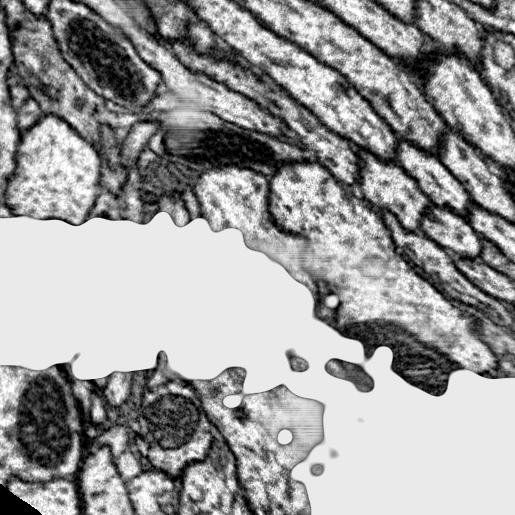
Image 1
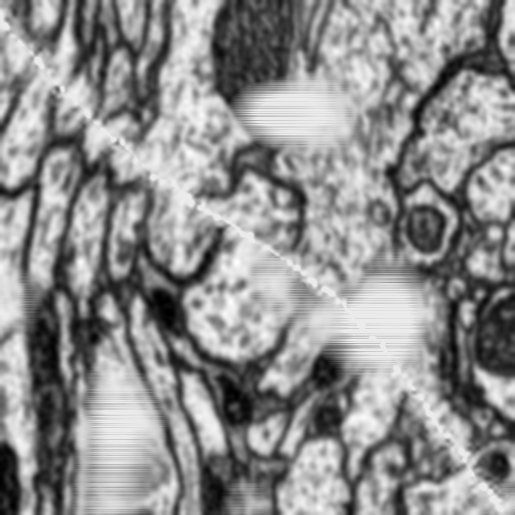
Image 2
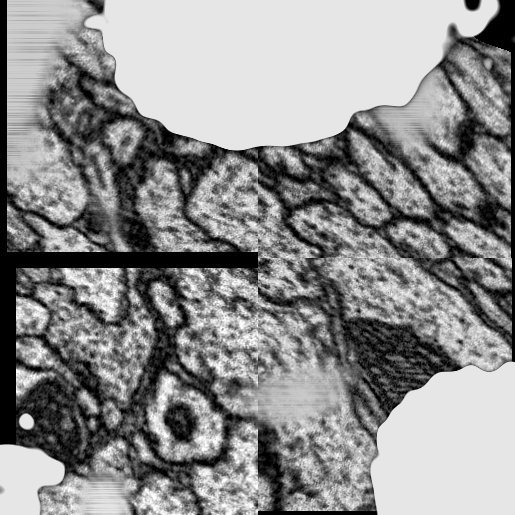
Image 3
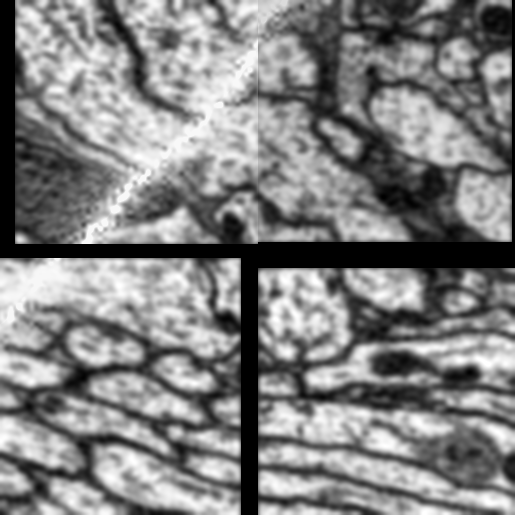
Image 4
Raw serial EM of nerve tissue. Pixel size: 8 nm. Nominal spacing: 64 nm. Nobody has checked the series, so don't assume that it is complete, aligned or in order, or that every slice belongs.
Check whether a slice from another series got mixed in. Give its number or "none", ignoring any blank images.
none

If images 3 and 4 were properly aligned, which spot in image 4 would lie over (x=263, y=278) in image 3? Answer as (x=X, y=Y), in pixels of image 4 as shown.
(x=257, y=201)

